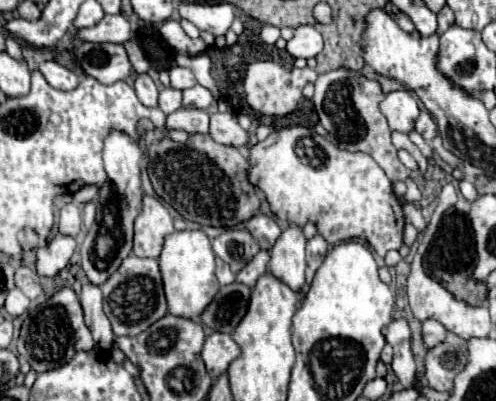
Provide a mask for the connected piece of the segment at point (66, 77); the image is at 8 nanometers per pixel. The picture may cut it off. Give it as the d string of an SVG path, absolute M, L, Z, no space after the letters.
M44 61L40 63L40 73L46 77L46 81L62 91L72 91L78 85L78 77L76 73L72 73L70 69L62 67L56 61Z

